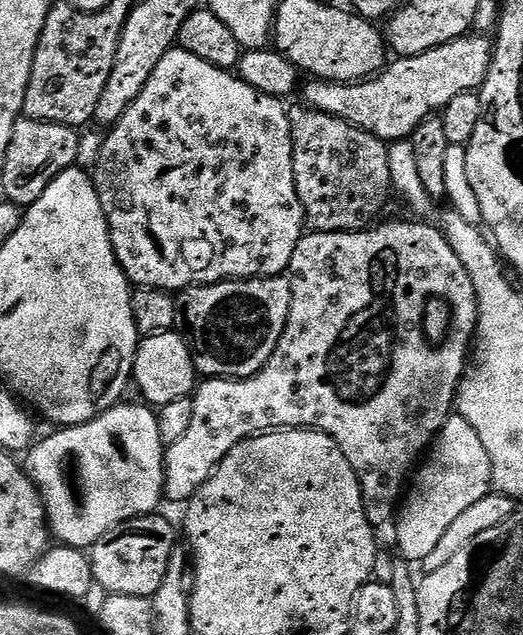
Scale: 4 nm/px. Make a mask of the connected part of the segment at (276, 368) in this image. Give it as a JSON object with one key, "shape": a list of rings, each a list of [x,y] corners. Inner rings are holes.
{"shape":[[[427,221],[415,222],[419,223],[383,223],[380,227],[371,225],[362,231],[311,231],[304,234],[297,249],[293,249],[293,261],[289,268],[291,308],[287,324],[281,333],[281,341],[277,341],[277,349],[273,349],[273,357],[269,357],[264,367],[256,375],[250,375],[248,379],[207,377],[196,386],[193,392],[193,421],[189,424],[189,430],[174,445],[166,447],[163,452],[163,494],[166,502],[186,504],[187,500],[195,496],[197,489],[201,489],[201,485],[209,481],[209,477],[219,468],[223,458],[241,441],[252,439],[254,435],[261,435],[268,431],[310,429],[324,431],[326,435],[333,437],[341,453],[345,453],[345,461],[353,465],[353,473],[357,473],[365,513],[369,517],[371,526],[382,529],[387,522],[388,526],[396,518],[396,504],[404,498],[405,488],[421,456],[430,448],[435,436],[445,425],[445,421],[453,414],[459,394],[459,384],[462,383],[463,376],[469,367],[469,348],[476,338],[479,326],[477,289],[473,289],[473,277],[465,273],[465,265],[461,265],[457,253],[453,253],[449,241],[438,226],[431,224],[430,227],[427,224],[430,222]],[[432,299],[443,300],[451,309],[451,330],[447,338],[438,345],[432,343],[423,332],[423,314]]]}

